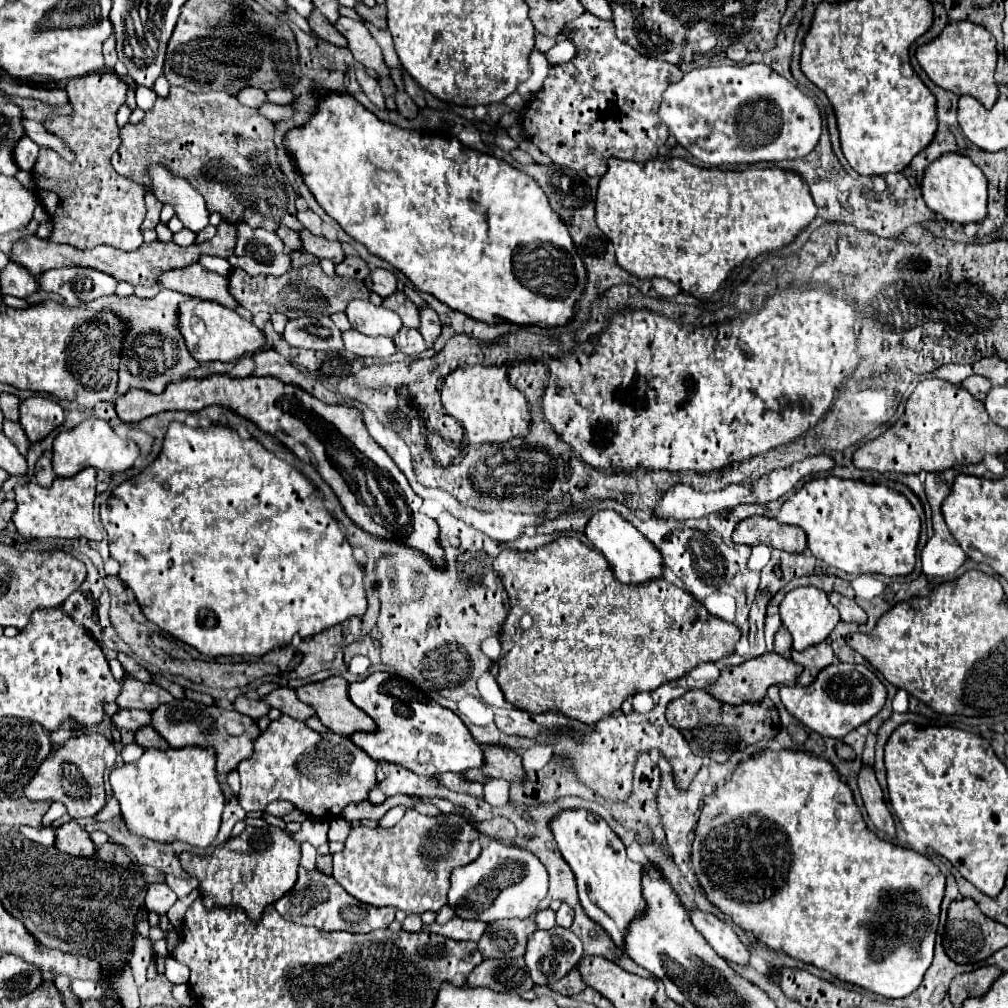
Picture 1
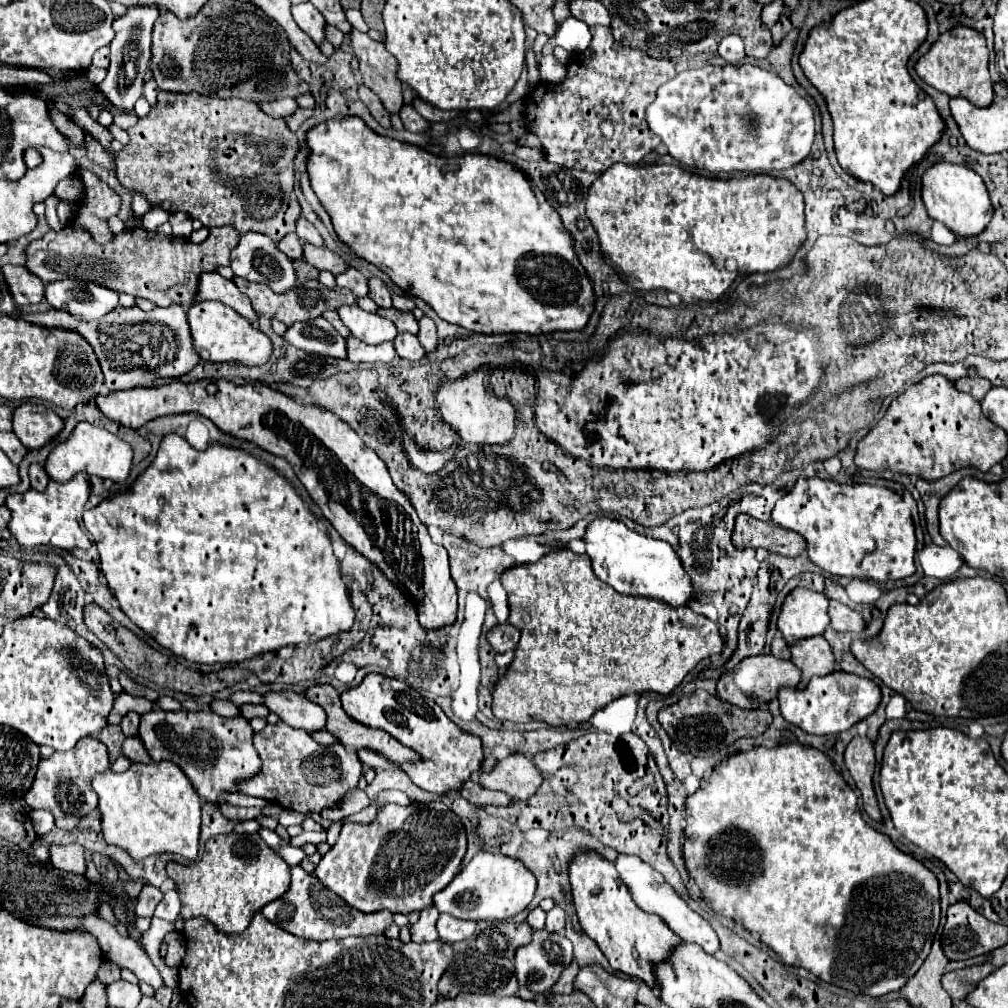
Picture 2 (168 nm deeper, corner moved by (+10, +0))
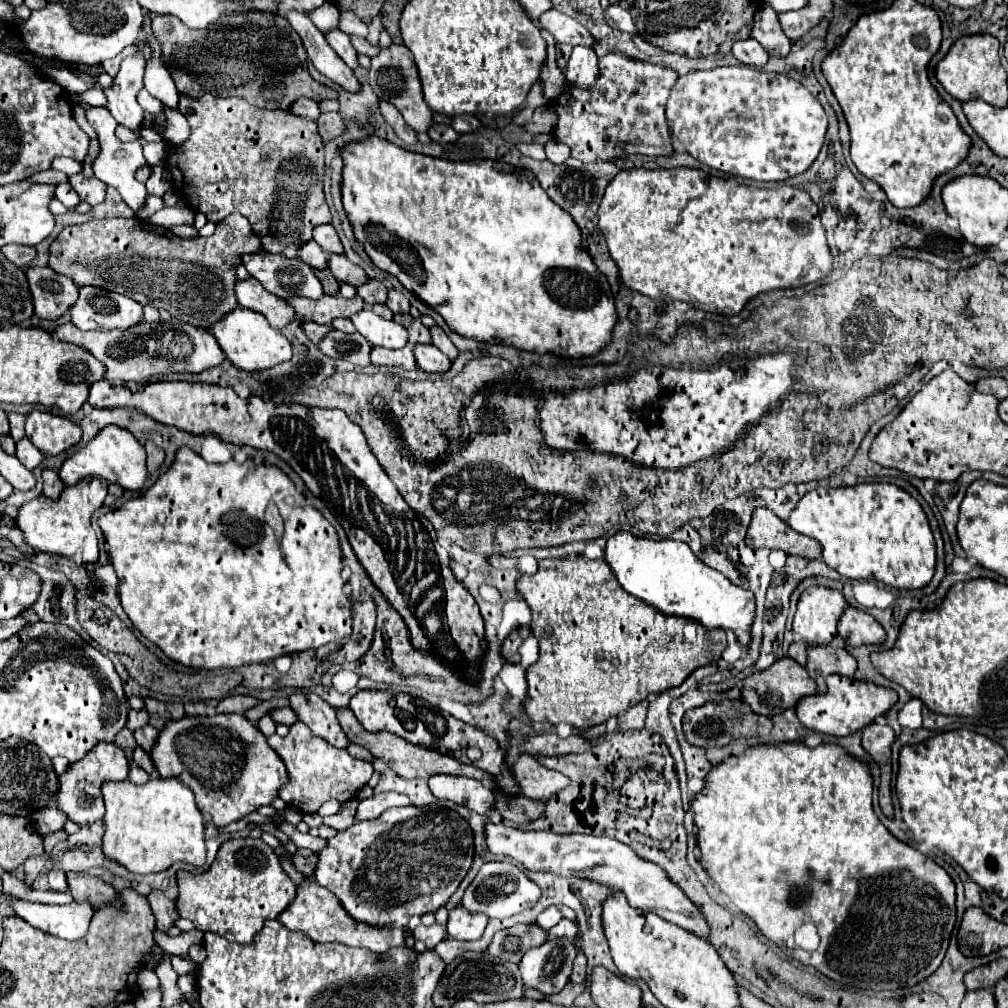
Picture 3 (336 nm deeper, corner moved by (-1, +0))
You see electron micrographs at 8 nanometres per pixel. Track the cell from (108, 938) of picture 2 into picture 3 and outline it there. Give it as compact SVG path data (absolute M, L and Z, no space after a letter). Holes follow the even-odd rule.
M8 899L14 905L18 917L28 921L32 927L42 929L54 937L82 937L90 925L90 917L94 909L90 905L42 905L30 903L24 899Z

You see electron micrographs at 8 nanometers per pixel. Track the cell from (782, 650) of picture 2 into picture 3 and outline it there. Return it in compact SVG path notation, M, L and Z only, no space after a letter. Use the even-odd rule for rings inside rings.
M792 643L790 649L788 649L788 655L790 655L796 663L806 665L806 649L808 649L806 643Z

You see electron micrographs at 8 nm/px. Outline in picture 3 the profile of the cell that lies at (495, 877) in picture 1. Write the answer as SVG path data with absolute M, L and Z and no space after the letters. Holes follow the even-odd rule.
M490 861L482 865L474 881L468 885L462 899L462 907L466 907L472 913L484 913L492 919L504 919L504 917L512 917L524 909L534 907L536 901L540 899L540 893L542 891L538 889L538 885L534 885L534 881L530 881L526 873L514 863Z

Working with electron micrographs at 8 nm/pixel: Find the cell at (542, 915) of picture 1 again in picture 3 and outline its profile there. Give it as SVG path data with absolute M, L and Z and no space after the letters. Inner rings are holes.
M548 907L548 909L544 909L544 911L538 915L536 923L538 923L544 931L548 931L548 929L552 929L560 919L562 919L560 909L558 909L558 907Z

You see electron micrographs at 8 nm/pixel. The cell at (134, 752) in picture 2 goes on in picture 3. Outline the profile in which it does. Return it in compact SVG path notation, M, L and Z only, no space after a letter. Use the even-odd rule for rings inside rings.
M136 747L136 749L134 749L134 757L132 757L132 761L134 761L138 767L142 767L148 775L152 775L152 773L154 773L154 763L152 763L150 755L148 755L144 749Z

